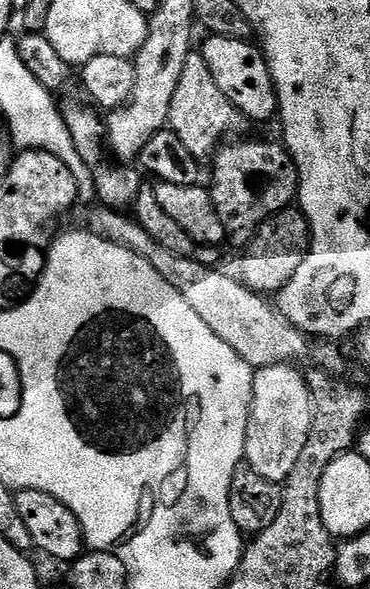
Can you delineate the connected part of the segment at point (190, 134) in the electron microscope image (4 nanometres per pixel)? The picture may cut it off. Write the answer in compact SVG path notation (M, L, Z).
M189 53L186 57L186 66L182 68L182 77L178 77L178 89L174 92L174 101L170 101L168 127L171 131L181 138L194 158L204 163L215 156L218 148L227 140L224 138L231 131L238 130L240 126L245 126L245 123L246 120L240 110L230 105L226 93L218 89L210 69L206 69L203 54Z

